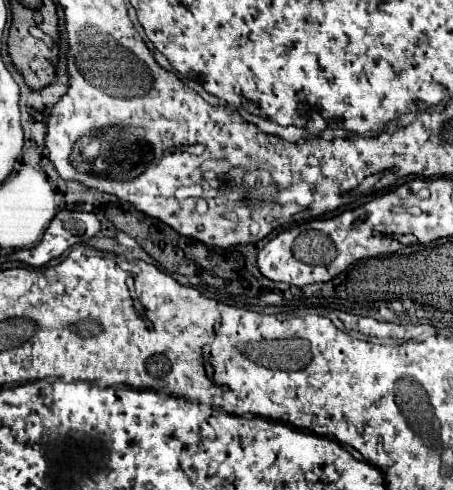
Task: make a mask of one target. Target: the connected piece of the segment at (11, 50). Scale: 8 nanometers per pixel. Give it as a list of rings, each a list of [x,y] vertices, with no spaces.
[[[13,13],[7,53],[15,65],[15,69],[23,75],[29,89],[37,91],[49,85],[55,79],[55,63],[57,53],[47,47],[47,43],[35,39],[29,29],[35,25],[33,13]]]

